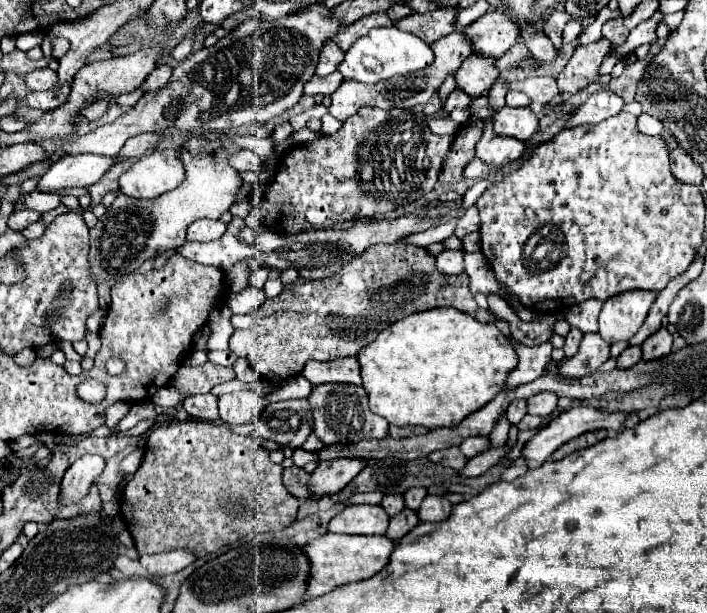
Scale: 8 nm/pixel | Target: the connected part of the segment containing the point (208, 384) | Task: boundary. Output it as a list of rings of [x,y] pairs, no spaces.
[[[206,361],[204,365],[198,365],[198,367],[182,365],[176,371],[172,385],[186,395],[198,395],[198,393],[208,393],[214,385],[230,381],[232,377],[234,373],[228,371],[228,367]]]

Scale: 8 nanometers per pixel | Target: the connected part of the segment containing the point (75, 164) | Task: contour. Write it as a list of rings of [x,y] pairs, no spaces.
[[[94,153],[66,155],[56,163],[52,163],[48,173],[42,175],[38,189],[50,193],[64,187],[88,187],[100,181],[100,177],[108,173],[114,163],[116,159],[106,155],[94,155]]]

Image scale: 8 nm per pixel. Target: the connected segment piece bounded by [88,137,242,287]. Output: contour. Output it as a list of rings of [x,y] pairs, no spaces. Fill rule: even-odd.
[[[190,137],[188,141],[184,141],[178,147],[178,155],[186,169],[186,179],[178,189],[174,189],[166,195],[160,195],[158,199],[134,199],[124,193],[118,193],[116,199],[112,201],[112,205],[106,209],[106,213],[98,219],[96,227],[90,229],[88,261],[90,261],[90,275],[92,275],[94,283],[96,285],[106,283],[108,287],[120,283],[124,275],[134,273],[146,259],[154,259],[156,255],[160,255],[164,251],[182,247],[182,243],[186,241],[186,229],[192,221],[218,219],[222,213],[226,213],[230,209],[230,205],[236,201],[236,195],[242,187],[242,179],[240,179],[238,171],[234,171],[226,163],[226,159],[236,149],[238,147],[234,147],[232,143],[226,143],[226,141],[206,141],[204,137]]]

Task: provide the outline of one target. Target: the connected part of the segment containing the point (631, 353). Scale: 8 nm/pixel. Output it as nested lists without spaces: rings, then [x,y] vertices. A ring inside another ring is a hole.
[[[628,347],[628,349],[624,349],[622,355],[618,357],[616,367],[618,367],[618,369],[628,369],[628,367],[634,367],[640,359],[642,359],[640,347]]]

